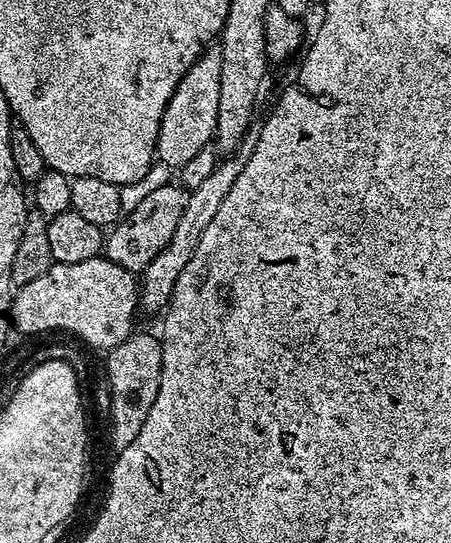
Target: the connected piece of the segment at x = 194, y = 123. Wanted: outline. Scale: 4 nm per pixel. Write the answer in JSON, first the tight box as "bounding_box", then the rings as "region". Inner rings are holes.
{"bounding_box":[155,47,221,171],"region":[[[217,47],[209,48],[202,52],[199,59],[195,59],[187,75],[179,79],[179,87],[175,87],[175,95],[171,95],[163,111],[163,119],[159,123],[155,157],[158,162],[168,165],[173,171],[190,162],[199,151],[207,147],[214,140],[217,131],[221,51]]]}

